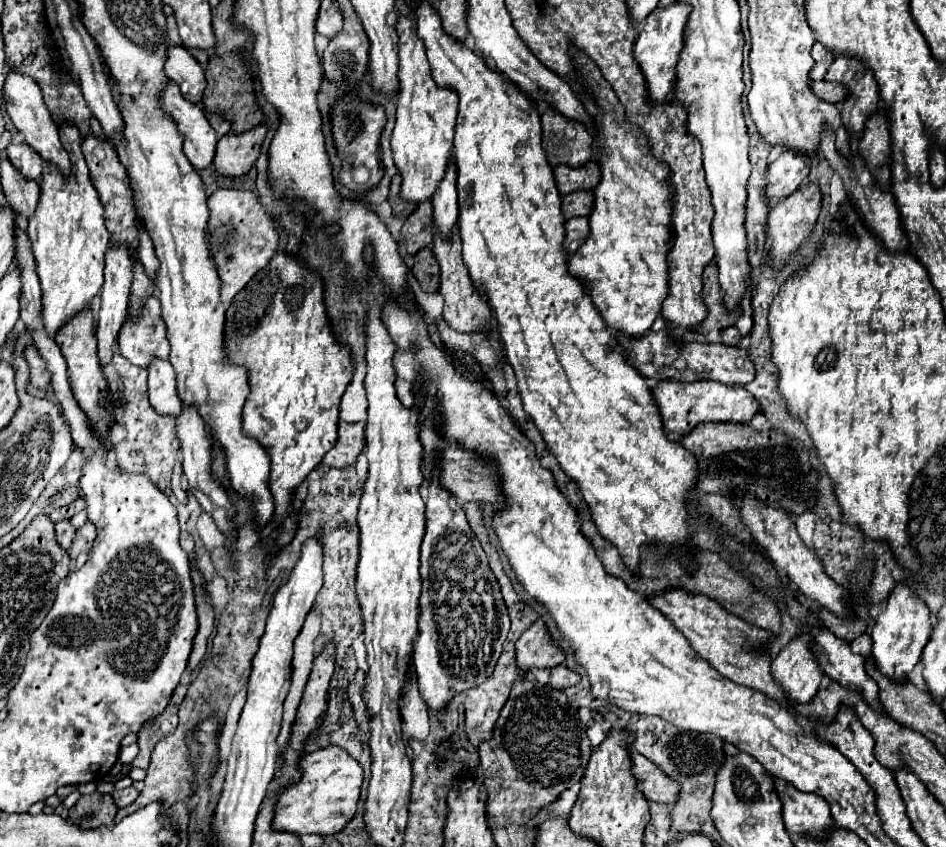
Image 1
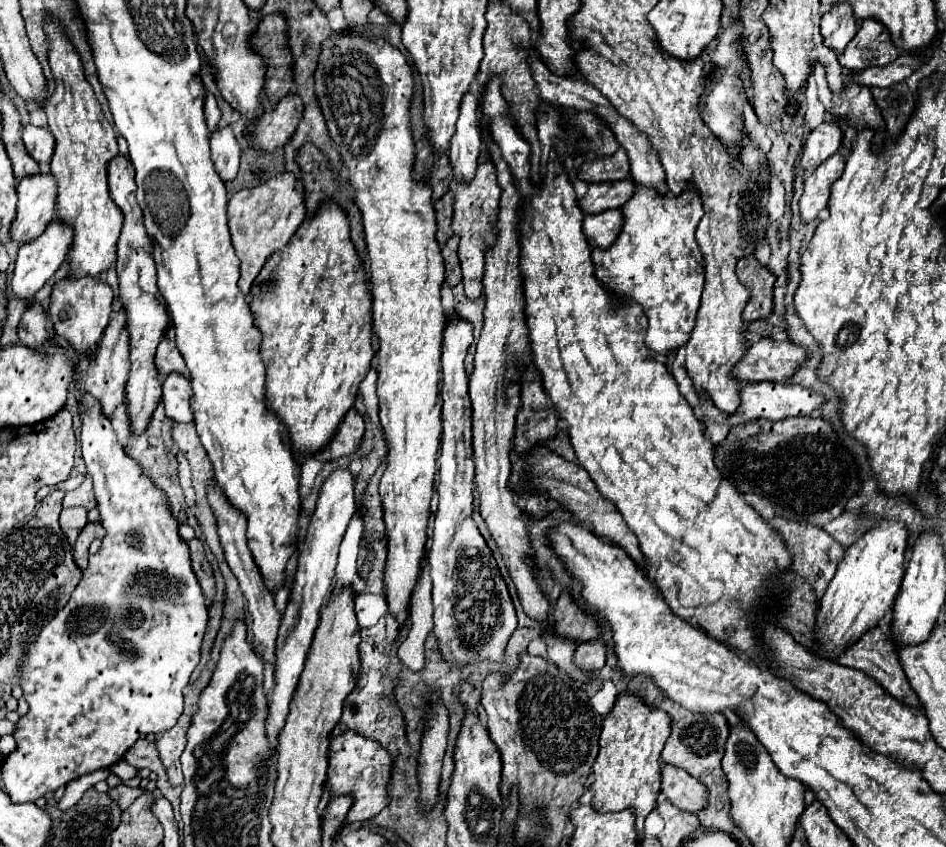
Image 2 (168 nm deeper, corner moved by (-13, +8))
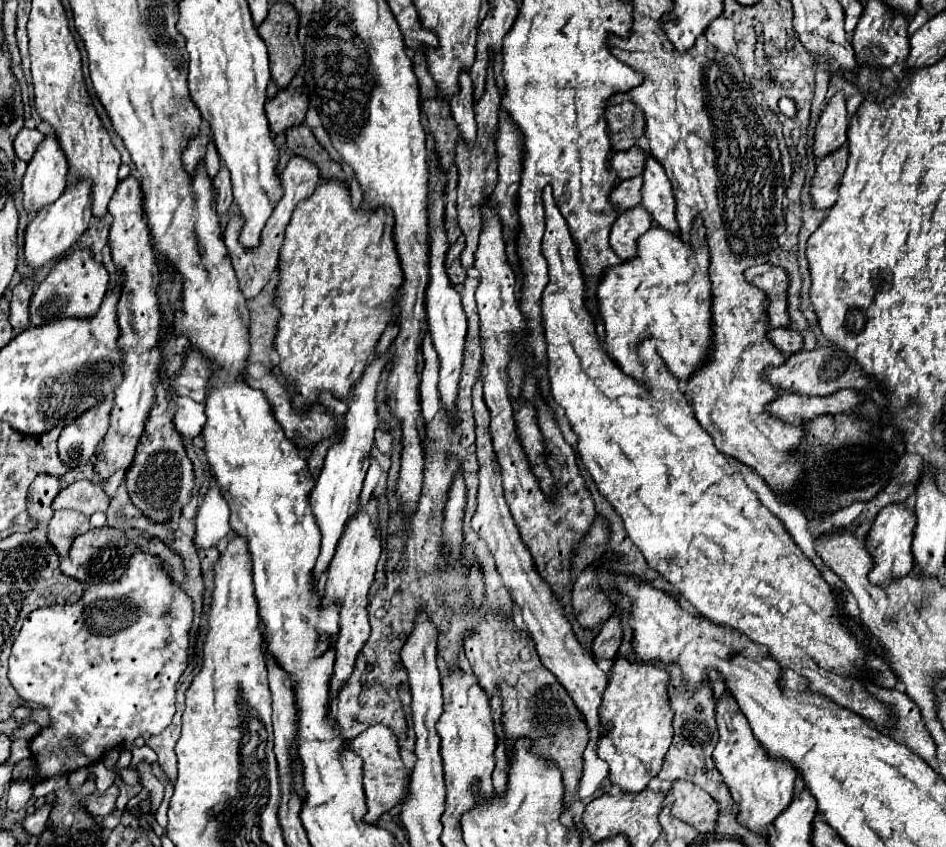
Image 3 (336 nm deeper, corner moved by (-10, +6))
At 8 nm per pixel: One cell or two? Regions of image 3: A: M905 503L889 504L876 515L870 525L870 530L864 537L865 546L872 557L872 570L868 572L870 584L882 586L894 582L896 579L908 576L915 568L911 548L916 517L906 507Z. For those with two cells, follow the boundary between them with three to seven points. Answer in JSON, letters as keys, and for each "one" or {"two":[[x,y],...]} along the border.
{"A":"one"}

